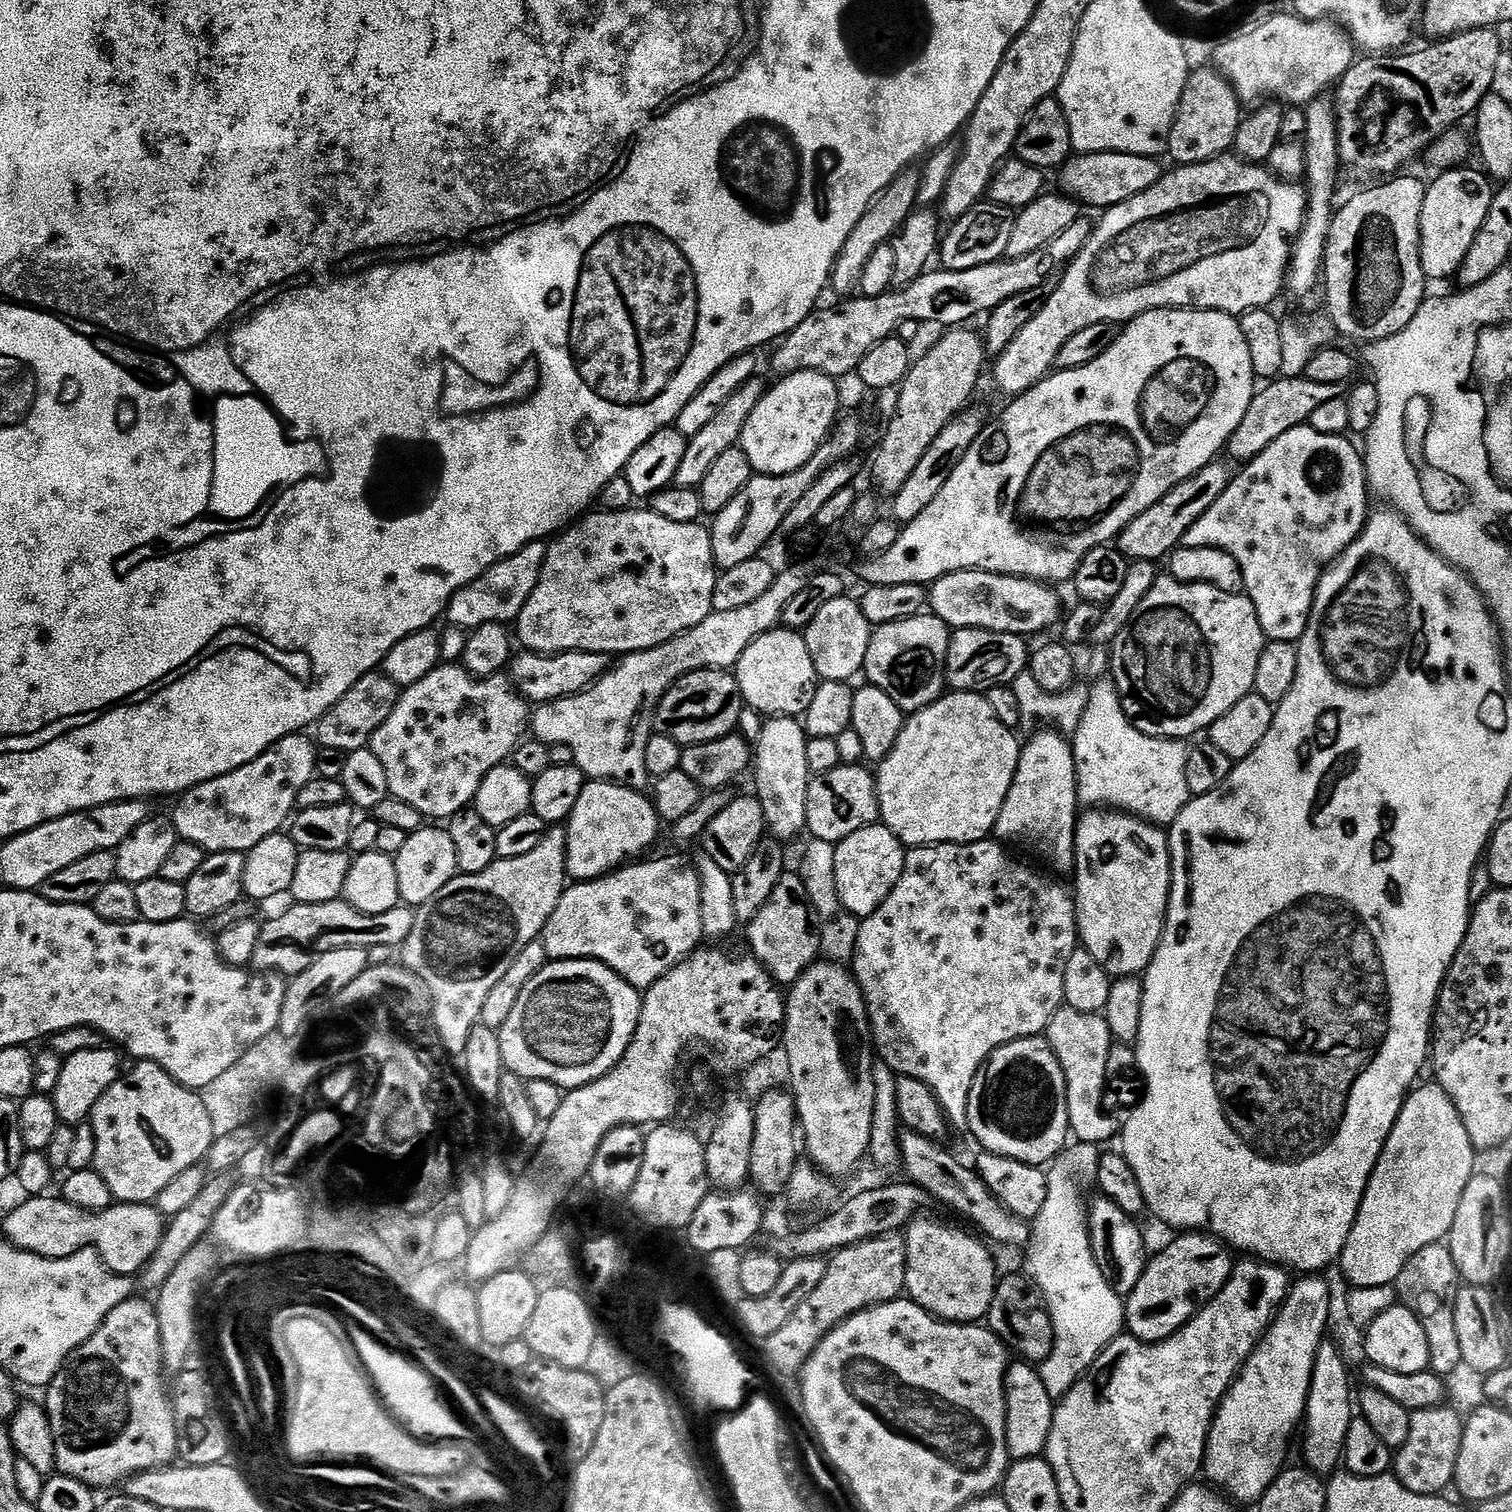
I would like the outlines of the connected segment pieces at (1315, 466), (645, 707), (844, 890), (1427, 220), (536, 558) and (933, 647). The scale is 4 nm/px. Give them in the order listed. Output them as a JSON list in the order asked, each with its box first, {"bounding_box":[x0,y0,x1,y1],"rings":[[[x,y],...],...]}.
[{"bounding_box":[1182,423,1370,641],"rings":[[[1307,423],[1300,424],[1294,429],[1287,430],[1277,441],[1274,441],[1262,450],[1257,457],[1248,461],[1241,467],[1239,471],[1232,477],[1231,483],[1225,492],[1210,506],[1210,510],[1206,510],[1206,514],[1202,514],[1202,518],[1198,518],[1198,522],[1194,522],[1194,526],[1190,526],[1190,530],[1186,530],[1182,541],[1185,548],[1221,548],[1226,554],[1230,554],[1238,562],[1238,566],[1242,570],[1242,578],[1244,586],[1243,595],[1250,598],[1250,602],[1254,606],[1254,610],[1258,614],[1258,622],[1262,626],[1265,637],[1269,641],[1274,640],[1291,640],[1299,641],[1308,629],[1309,620],[1313,619],[1312,603],[1316,600],[1316,587],[1320,584],[1320,567],[1327,560],[1332,560],[1344,547],[1351,545],[1363,530],[1364,525],[1370,515],[1370,507],[1368,508],[1368,480],[1366,475],[1366,460],[1354,445],[1348,441],[1347,435],[1341,434],[1322,434],[1318,430],[1314,430]]]},{"bounding_box":[526,576,796,777],"rings":[[[788,576],[788,580],[776,580],[762,594],[749,605],[738,606],[737,609],[713,611],[710,615],[698,622],[688,632],[673,637],[665,644],[659,644],[641,652],[616,654],[612,660],[603,665],[602,671],[595,678],[583,684],[581,688],[566,690],[562,694],[553,696],[535,697],[526,708],[526,732],[532,736],[541,736],[544,740],[565,740],[577,748],[575,751],[589,765],[600,770],[623,770],[633,777],[640,776],[650,768],[650,742],[652,733],[657,731],[660,723],[660,711],[664,703],[670,698],[670,694],[684,681],[687,676],[695,672],[701,672],[704,668],[723,668],[736,666],[746,646],[750,646],[752,640],[757,640],[762,634],[771,632],[780,624],[780,614],[790,602],[792,592],[796,592],[796,584],[792,584],[796,576]]]},{"bounding_box":[835,818,913,918],"rings":[[[886,818],[858,826],[858,830],[835,845],[836,884],[845,902],[854,911],[861,912],[861,917],[867,918],[882,906],[882,902],[886,902],[886,898],[890,898],[890,894],[894,894],[898,882],[902,882],[902,874],[906,874],[910,866],[912,845],[913,841],[903,836]]]},{"bounding_box":[1421,167,1493,281],"rings":[[[1468,167],[1441,171],[1441,176],[1427,185],[1421,220],[1421,256],[1424,275],[1429,281],[1444,280],[1459,273],[1491,212],[1493,181],[1483,171],[1475,172]]]},{"bounding_box":[446,542,545,630],"rings":[[[533,542],[512,556],[497,561],[493,568],[487,568],[472,584],[465,585],[452,595],[454,606],[447,606],[446,620],[464,628],[463,630],[471,630],[482,624],[508,626],[519,620],[522,606],[526,604],[534,586],[540,580],[545,551],[543,543]]]},{"bounding_box":[866,614,949,710],"rings":[[[919,614],[890,621],[873,631],[866,650],[866,662],[871,675],[884,682],[894,693],[894,698],[898,698],[905,709],[911,710],[937,695],[946,666],[949,639],[948,625],[935,614]]]}]

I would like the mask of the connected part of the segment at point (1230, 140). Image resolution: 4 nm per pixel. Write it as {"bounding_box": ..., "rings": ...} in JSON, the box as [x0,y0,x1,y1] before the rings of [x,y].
{"bounding_box":[1167,71,1242,166],"rings":[[[1193,71],[1188,77],[1188,85],[1176,111],[1176,121],[1168,136],[1167,151],[1172,151],[1173,158],[1177,160],[1175,163],[1180,166],[1205,163],[1225,155],[1236,143],[1236,134],[1242,123],[1240,111],[1240,99],[1219,72]]]}

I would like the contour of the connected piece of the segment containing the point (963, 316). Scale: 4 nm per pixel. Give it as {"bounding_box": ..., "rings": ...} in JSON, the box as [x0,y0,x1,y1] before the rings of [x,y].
{"bounding_box":[772,218,1093,378],"rings":[[[1087,218],[1074,221],[1066,230],[1062,230],[1062,234],[1056,237],[1051,244],[1047,245],[1046,251],[1039,258],[999,260],[966,271],[954,272],[945,268],[939,270],[940,272],[928,270],[908,288],[889,290],[878,296],[858,296],[849,299],[850,302],[838,310],[824,313],[821,311],[804,319],[793,332],[788,333],[779,343],[778,347],[780,348],[772,358],[772,366],[778,372],[777,375],[780,376],[792,375],[798,371],[818,371],[833,378],[841,378],[840,376],[851,371],[853,373],[859,367],[865,354],[879,342],[891,337],[899,329],[900,324],[906,320],[919,320],[922,324],[934,322],[944,325],[942,326],[944,328],[967,325],[972,322],[970,320],[974,316],[987,315],[1012,296],[1041,287],[1045,283],[1043,280],[1051,278],[1052,272],[1058,271],[1057,273],[1059,273],[1061,270],[1067,269],[1068,265],[1072,263],[1072,259],[1086,246],[1093,227],[1093,221],[1090,222]]]}

